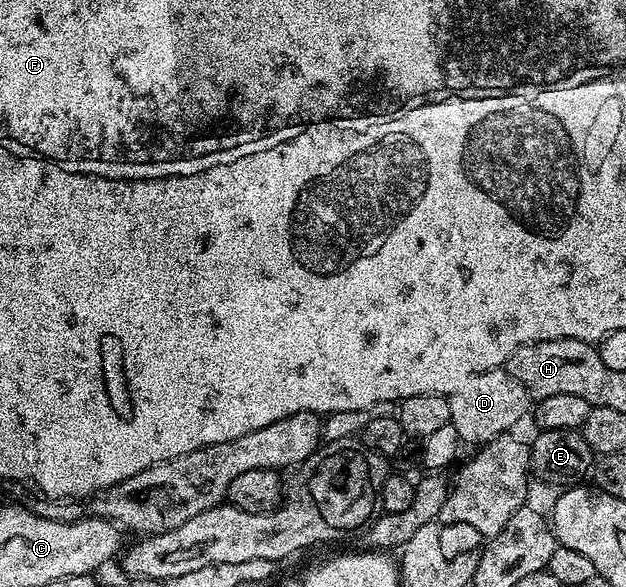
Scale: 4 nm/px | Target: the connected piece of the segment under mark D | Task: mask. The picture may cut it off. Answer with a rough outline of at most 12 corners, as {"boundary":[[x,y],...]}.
{"boundary":[[504,369],[449,396],[463,444],[490,443],[528,415],[524,385]]}

